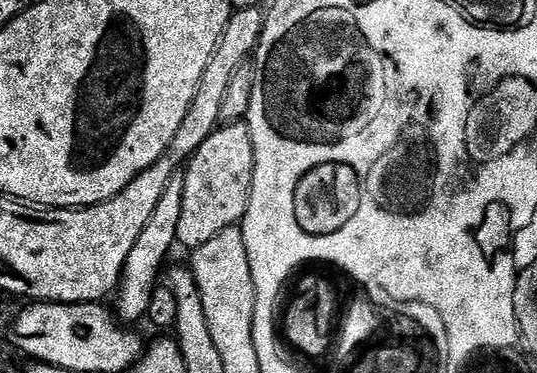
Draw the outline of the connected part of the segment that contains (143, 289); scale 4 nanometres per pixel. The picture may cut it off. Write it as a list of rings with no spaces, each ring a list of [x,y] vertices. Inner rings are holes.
[[[176,173],[169,181],[157,209],[153,209],[153,217],[149,217],[145,229],[141,229],[141,237],[137,237],[137,245],[133,245],[133,253],[129,253],[127,263],[123,266],[123,278],[120,279],[117,288],[120,315],[118,318],[128,324],[137,322],[139,318],[142,320],[146,316],[151,295],[156,291],[157,284],[161,279],[161,272],[164,270],[163,262],[166,261],[171,246],[173,248],[176,246],[177,225],[181,221],[181,201],[184,189],[183,175]],[[159,270],[161,270],[160,275]]]

